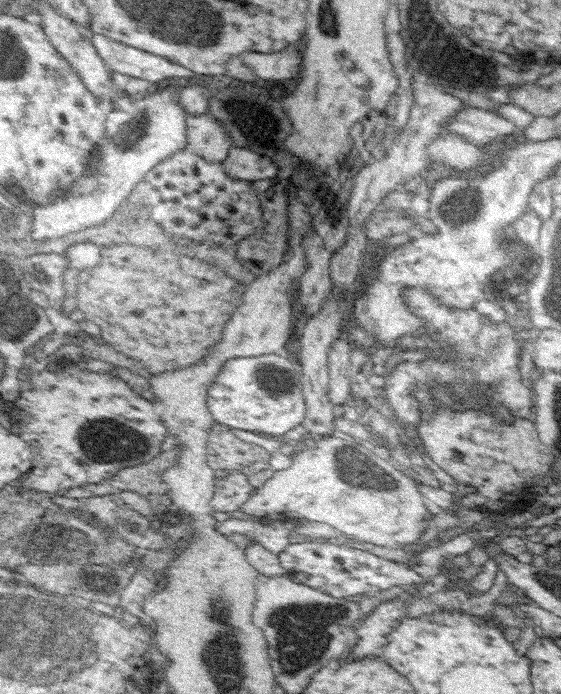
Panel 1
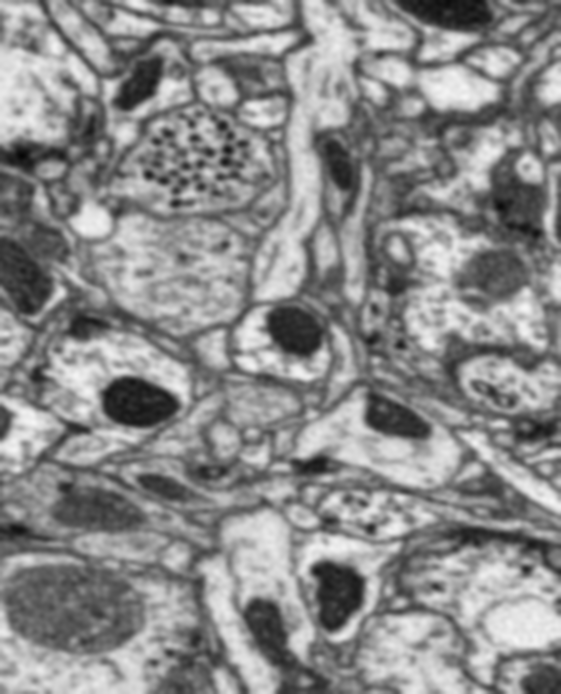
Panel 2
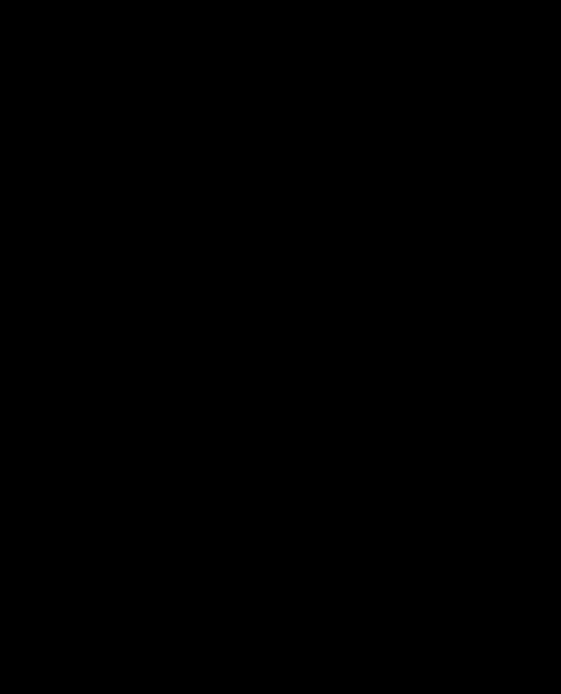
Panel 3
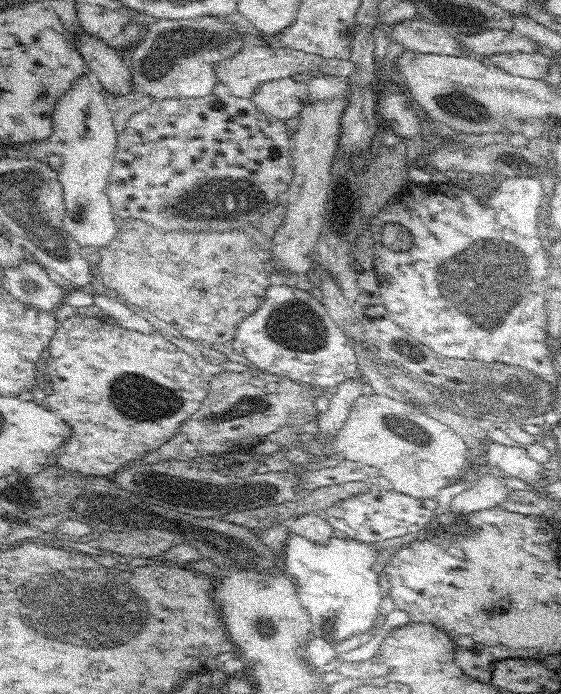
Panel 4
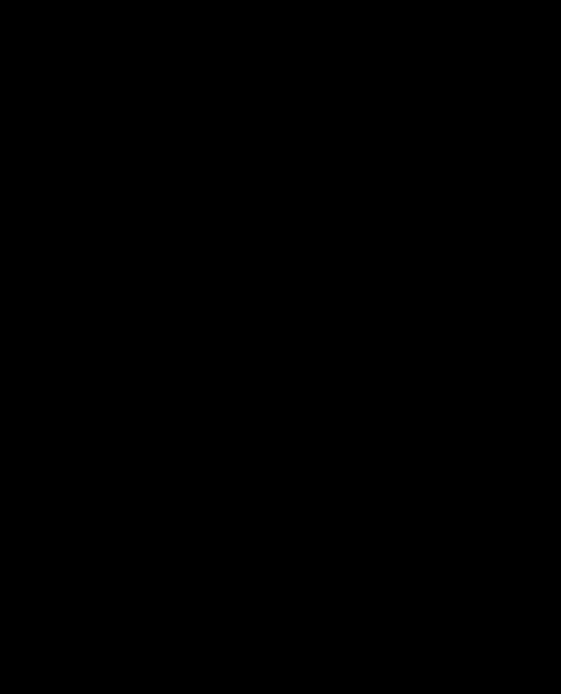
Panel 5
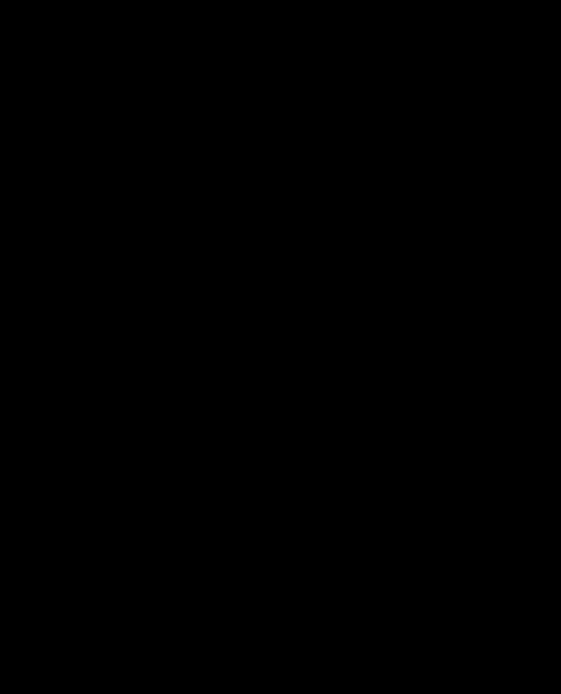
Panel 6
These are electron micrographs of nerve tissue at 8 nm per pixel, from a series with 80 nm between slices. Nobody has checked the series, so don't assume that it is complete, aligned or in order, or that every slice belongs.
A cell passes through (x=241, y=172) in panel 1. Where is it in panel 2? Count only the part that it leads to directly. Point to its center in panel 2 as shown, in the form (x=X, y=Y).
(x=271, y=112)

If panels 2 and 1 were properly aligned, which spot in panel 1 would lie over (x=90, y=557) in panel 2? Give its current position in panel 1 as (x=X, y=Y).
(x=53, y=590)

